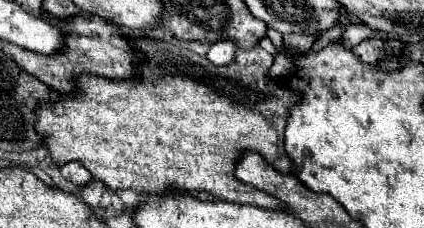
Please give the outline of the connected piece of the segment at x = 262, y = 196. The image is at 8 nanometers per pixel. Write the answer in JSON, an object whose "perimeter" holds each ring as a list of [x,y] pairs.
{"perimeter":[[[133,38],[137,50],[143,54],[145,62],[143,80],[107,80],[107,78],[93,78],[93,76],[83,76],[79,78],[79,86],[77,92],[65,94],[59,98],[59,102],[45,102],[43,106],[39,106],[39,114],[37,114],[37,122],[35,128],[39,132],[43,132],[45,136],[45,148],[51,150],[51,158],[57,166],[63,166],[71,162],[71,160],[79,160],[93,176],[97,176],[99,182],[103,182],[105,186],[109,186],[111,190],[127,190],[133,188],[135,192],[147,192],[147,194],[163,194],[165,190],[181,190],[181,192],[197,192],[197,190],[205,190],[209,194],[213,194],[215,198],[221,200],[229,200],[229,202],[239,202],[239,204],[253,204],[259,208],[269,208],[269,210],[283,210],[283,200],[269,196],[263,190],[257,190],[241,180],[235,178],[235,166],[239,162],[239,158],[245,152],[257,152],[263,156],[263,160],[273,166],[277,172],[281,174],[293,174],[293,162],[291,158],[287,158],[285,152],[285,142],[283,142],[283,132],[285,132],[285,124],[287,124],[287,114],[291,110],[291,106],[295,106],[295,102],[299,102],[301,92],[299,90],[291,90],[287,84],[269,78],[269,68],[273,64],[273,56],[269,52],[265,52],[261,46],[255,46],[251,50],[237,50],[235,54],[235,62],[231,62],[231,66],[215,66],[211,64],[205,56],[199,56],[191,50],[179,48],[171,42],[157,42],[157,40],[147,40],[147,38]]]}

